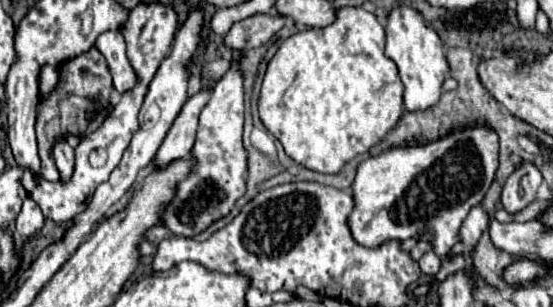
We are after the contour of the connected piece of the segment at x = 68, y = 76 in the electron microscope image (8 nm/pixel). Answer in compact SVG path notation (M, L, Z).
M92 47L88 53L82 53L80 57L66 61L60 67L62 67L62 83L58 83L58 91L54 91L54 95L50 95L50 99L46 99L46 103L40 103L38 121L36 121L38 151L40 151L40 161L42 161L40 177L44 177L48 181L60 179L60 173L54 167L54 159L52 159L54 137L78 135L78 133L86 131L86 127L90 123L90 111L108 107L108 97L112 91L112 77L108 71L108 63L96 47Z

